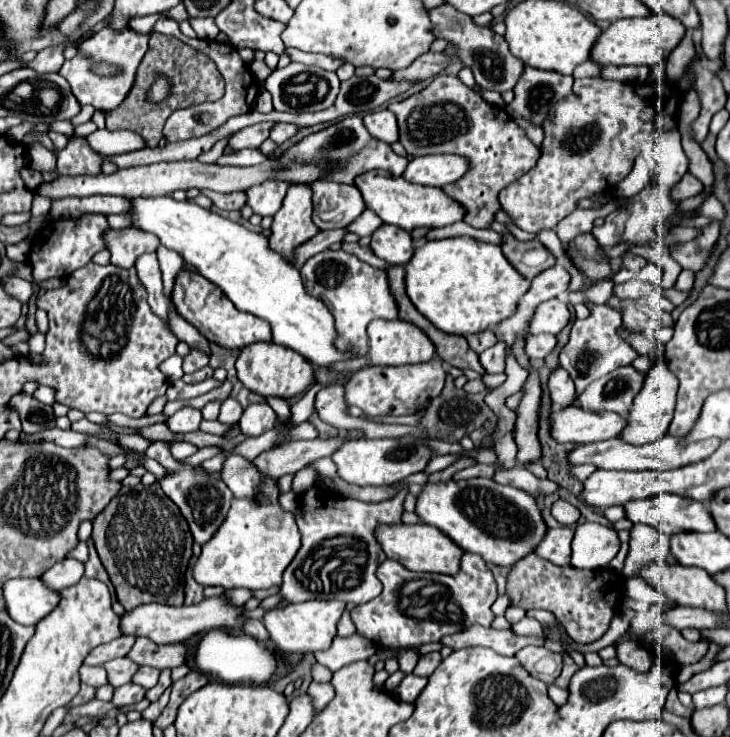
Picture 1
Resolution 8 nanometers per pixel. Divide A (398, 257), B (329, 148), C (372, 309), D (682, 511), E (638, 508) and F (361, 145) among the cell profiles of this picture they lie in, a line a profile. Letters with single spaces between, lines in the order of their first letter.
A
B F
C
D E

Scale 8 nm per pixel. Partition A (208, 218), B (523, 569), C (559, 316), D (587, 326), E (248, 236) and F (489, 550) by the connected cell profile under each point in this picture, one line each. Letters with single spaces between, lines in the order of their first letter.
A E
B
C
D
F

